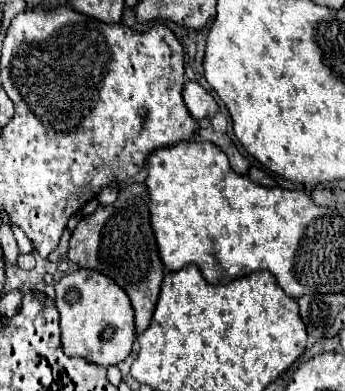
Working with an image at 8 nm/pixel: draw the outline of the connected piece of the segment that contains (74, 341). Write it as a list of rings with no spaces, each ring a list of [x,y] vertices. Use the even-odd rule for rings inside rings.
[[[76,270],[66,274],[56,286],[56,308],[60,312],[60,336],[66,356],[78,356],[92,364],[112,366],[122,362],[136,340],[132,304],[106,276],[94,270]]]

